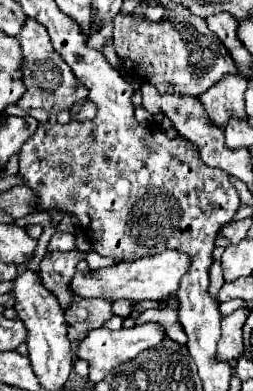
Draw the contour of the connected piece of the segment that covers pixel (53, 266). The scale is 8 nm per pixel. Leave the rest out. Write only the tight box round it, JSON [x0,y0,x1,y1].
[41,250,85,310]

